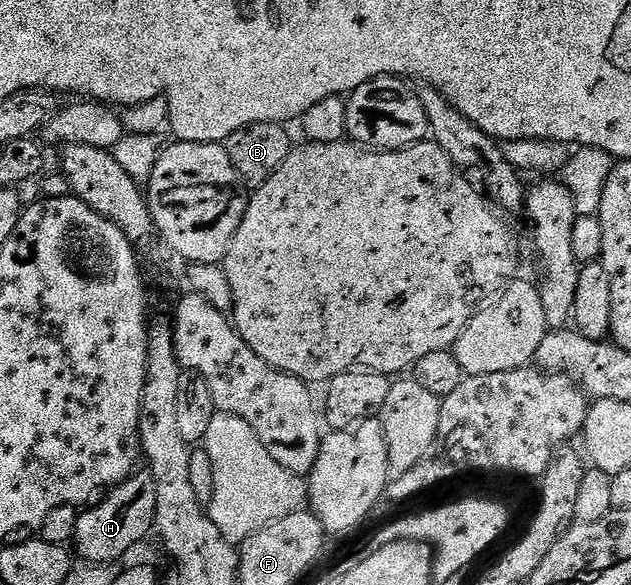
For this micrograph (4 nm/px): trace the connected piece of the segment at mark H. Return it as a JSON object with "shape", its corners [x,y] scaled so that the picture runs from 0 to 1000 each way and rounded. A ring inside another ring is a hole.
{"shape":[[[235,802],[219,803],[216,809],[197,819],[193,826],[177,834],[158,856],[149,858],[139,870],[130,872],[128,882],[122,887],[116,908],[122,913],[122,942],[136,962],[163,962],[168,966],[184,964],[184,956],[192,956],[203,945],[209,935],[217,935],[230,920],[235,918],[236,908],[244,906],[246,896],[246,822],[242,810]]]}

